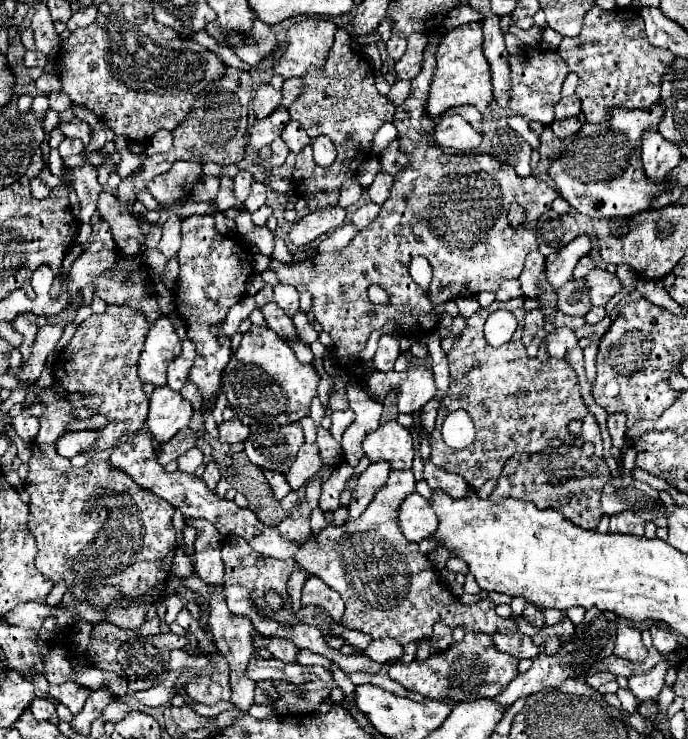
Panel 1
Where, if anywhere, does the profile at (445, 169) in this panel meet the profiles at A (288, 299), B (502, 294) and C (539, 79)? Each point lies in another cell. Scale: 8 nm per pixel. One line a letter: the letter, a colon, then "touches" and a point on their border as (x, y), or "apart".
A: touches (290, 285)
B: touches (505, 279)
C: apart

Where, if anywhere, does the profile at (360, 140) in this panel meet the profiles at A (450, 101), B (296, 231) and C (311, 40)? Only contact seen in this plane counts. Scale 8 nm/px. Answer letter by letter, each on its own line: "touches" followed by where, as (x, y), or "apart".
A: apart
B: touches (324, 208)
C: touches (326, 56)

